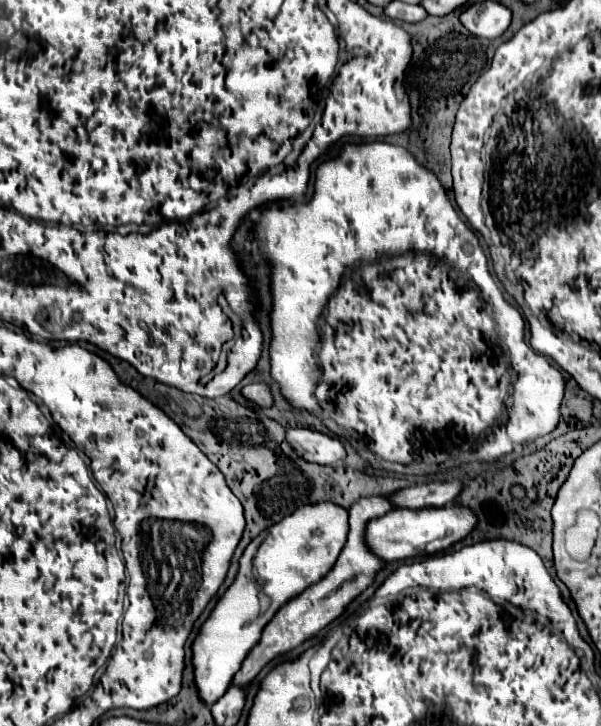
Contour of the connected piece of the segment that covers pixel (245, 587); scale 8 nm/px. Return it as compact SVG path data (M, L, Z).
M314 503L304 505L296 509L292 515L284 517L280 523L272 525L270 529L262 531L244 551L240 559L240 569L234 579L234 583L228 587L228 591L222 595L222 599L216 603L210 617L202 623L194 643L192 643L192 665L194 665L194 685L198 689L198 697L204 705L214 705L230 687L230 677L238 671L238 665L242 665L242 657L250 653L250 649L256 645L262 629L266 627L266 621L274 617L274 613L286 603L290 597L302 593L310 583L320 581L338 559L338 553L342 551L346 543L348 533L348 511L334 503Z

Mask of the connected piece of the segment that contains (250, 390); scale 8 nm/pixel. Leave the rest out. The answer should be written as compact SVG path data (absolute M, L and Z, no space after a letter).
M264 383L246 385L240 393L242 393L248 401L256 403L258 407L270 407L270 405L272 405L272 395L270 395L270 389L268 389Z

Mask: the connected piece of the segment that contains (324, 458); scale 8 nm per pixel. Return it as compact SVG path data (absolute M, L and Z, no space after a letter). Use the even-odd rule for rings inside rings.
M286 429L286 441L304 461L310 461L310 463L336 465L346 457L346 451L340 439L328 437L312 429Z

